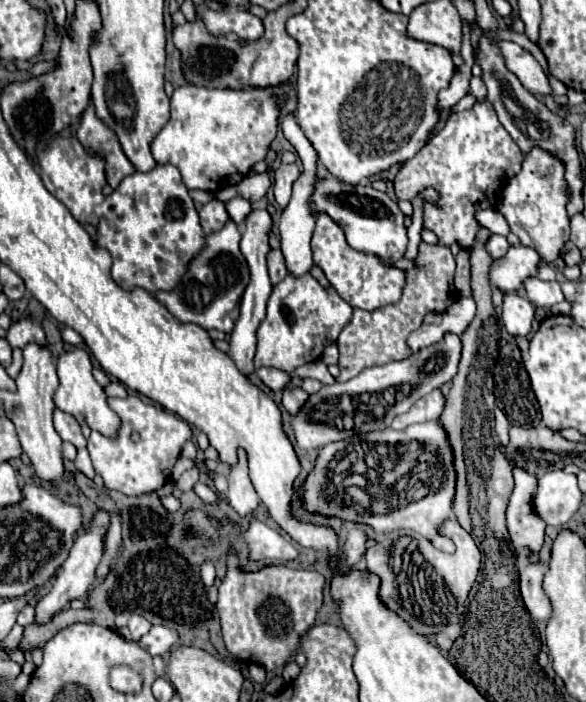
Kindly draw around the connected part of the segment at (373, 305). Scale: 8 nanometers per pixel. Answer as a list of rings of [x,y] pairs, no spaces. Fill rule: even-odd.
[[[324,213],[316,217],[316,231],[312,237],[312,253],[314,253],[314,263],[322,267],[330,285],[336,287],[338,295],[352,307],[374,311],[378,307],[396,303],[402,295],[404,271],[394,269],[394,267],[384,267],[378,257],[354,251],[346,243],[344,231]]]

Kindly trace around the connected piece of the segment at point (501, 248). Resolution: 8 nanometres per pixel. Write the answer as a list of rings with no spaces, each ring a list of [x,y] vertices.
[[[492,235],[490,239],[488,239],[488,253],[492,255],[492,259],[500,259],[506,251],[508,251],[508,241],[506,241],[506,237],[498,237],[498,235]]]

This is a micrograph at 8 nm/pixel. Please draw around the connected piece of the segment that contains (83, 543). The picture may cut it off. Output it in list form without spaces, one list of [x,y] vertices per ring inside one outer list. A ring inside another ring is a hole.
[[[100,511],[88,525],[86,531],[82,531],[66,559],[66,563],[62,565],[62,569],[58,571],[56,579],[52,581],[52,585],[48,587],[48,591],[44,591],[38,601],[34,603],[34,609],[36,609],[36,615],[34,615],[34,623],[38,625],[46,625],[48,621],[52,621],[52,617],[56,613],[60,613],[64,607],[70,605],[70,601],[74,599],[80,599],[80,597],[86,597],[88,595],[88,589],[92,587],[94,579],[96,579],[96,567],[102,559],[102,537],[104,537],[104,531],[106,527],[110,525],[110,519],[108,519],[108,513],[106,511]]]

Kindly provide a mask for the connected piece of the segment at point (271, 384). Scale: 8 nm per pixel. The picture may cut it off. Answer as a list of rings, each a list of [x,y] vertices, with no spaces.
[[[264,367],[264,369],[258,369],[256,375],[272,391],[282,391],[290,383],[290,375],[284,373],[284,371],[280,371],[280,369],[268,369],[268,367]]]

